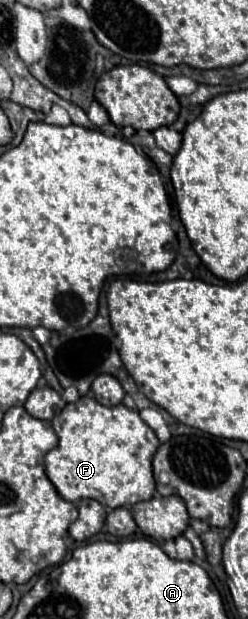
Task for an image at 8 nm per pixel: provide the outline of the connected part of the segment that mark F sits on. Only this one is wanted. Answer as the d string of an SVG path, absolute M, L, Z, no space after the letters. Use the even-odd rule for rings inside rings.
M81 397L75 403L65 405L63 413L51 421L59 443L45 455L45 471L59 495L71 503L79 499L95 499L107 507L131 507L139 501L155 495L155 479L151 459L161 445L155 431L139 417L137 409L127 409L123 403L107 407L91 397Z

